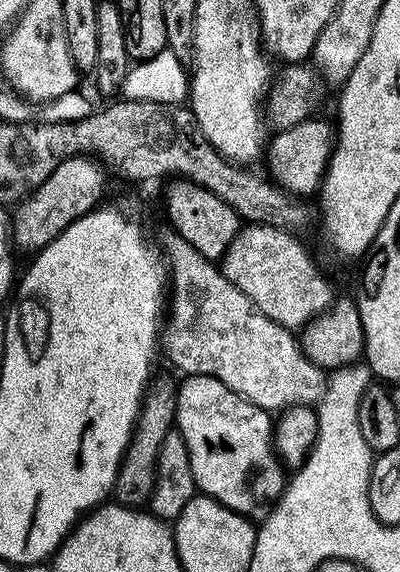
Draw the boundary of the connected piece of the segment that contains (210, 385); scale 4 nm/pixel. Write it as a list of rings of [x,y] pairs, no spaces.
[[[190,375],[182,380],[176,388],[175,427],[190,454],[196,490],[246,517],[268,512],[287,482],[286,468],[273,449],[275,423],[270,412],[248,403],[210,375]]]

